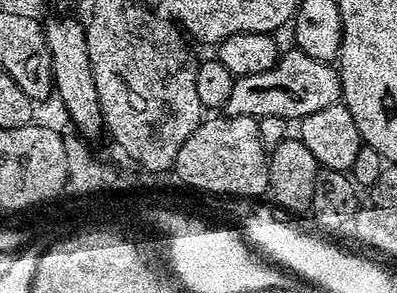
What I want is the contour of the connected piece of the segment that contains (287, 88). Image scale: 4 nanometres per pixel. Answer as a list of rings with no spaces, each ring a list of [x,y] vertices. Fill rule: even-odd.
[[[290,48],[286,54],[284,51],[278,57],[275,65],[267,68],[267,72],[234,77],[231,96],[227,96],[227,104],[223,110],[231,118],[248,116],[260,119],[275,116],[300,120],[311,116],[311,112],[319,112],[319,108],[327,108],[341,101],[340,73],[330,63],[320,62],[299,49]]]

